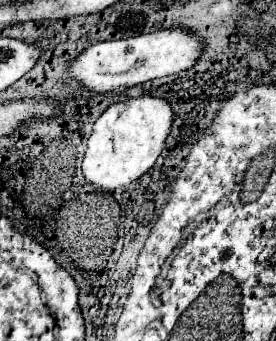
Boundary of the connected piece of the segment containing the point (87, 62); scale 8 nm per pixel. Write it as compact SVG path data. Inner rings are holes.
M162 29L156 33L138 35L122 41L94 43L68 63L66 75L72 83L80 83L86 91L102 95L118 91L120 87L132 87L156 77L166 77L184 71L196 63L200 53L202 45L186 29Z

